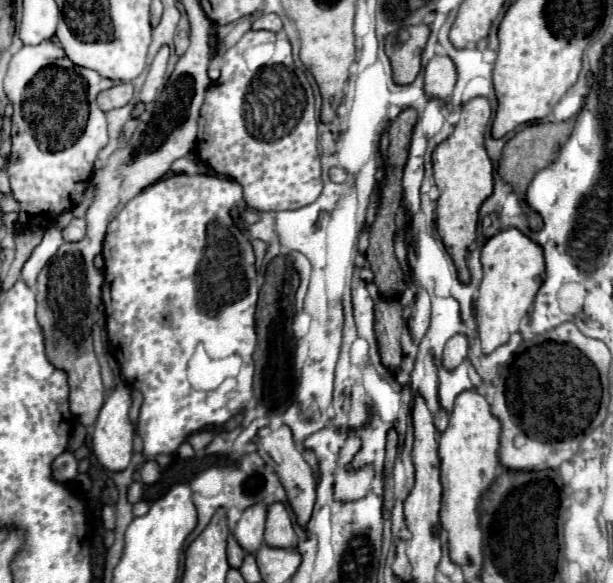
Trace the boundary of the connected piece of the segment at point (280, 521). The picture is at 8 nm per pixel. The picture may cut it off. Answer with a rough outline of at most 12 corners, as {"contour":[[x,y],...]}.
{"contour":[[284,504],[268,506],[264,542],[294,546],[292,520]]}

